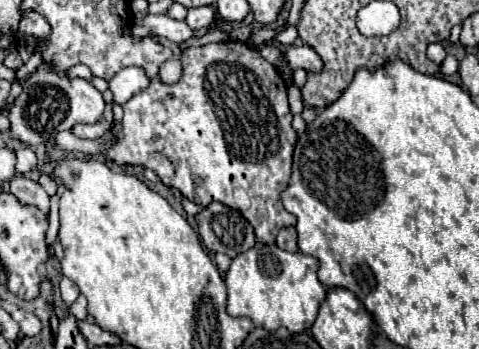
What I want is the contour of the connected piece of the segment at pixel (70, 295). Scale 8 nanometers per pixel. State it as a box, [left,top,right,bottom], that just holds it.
[60,276,80,306]

